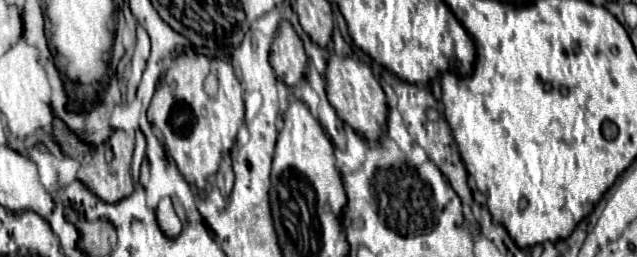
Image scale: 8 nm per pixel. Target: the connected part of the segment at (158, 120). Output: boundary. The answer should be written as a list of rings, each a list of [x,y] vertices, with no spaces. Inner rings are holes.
[[[182,52],[168,66],[148,108],[148,120],[156,126],[166,154],[176,162],[182,176],[196,188],[204,188],[210,174],[218,172],[220,156],[234,146],[236,132],[244,122],[242,86],[230,62],[216,66],[218,94],[208,96],[204,80],[212,72],[212,60],[204,54]]]

